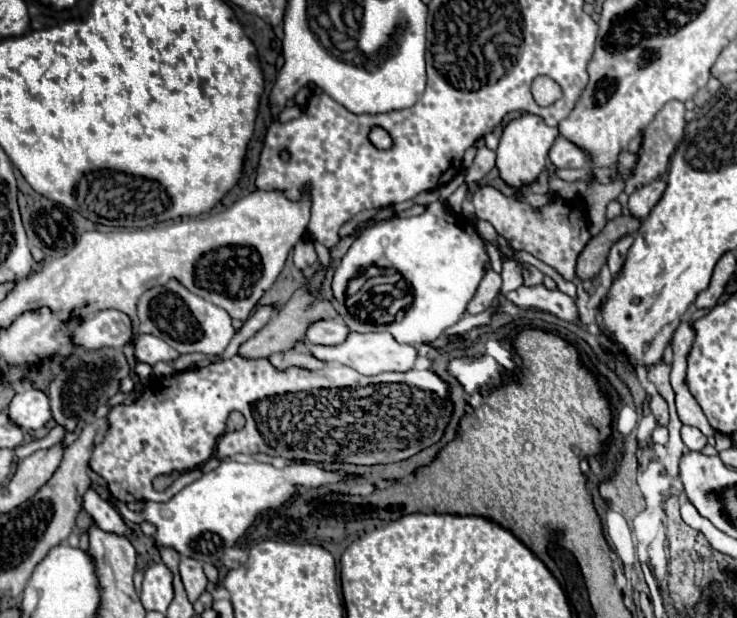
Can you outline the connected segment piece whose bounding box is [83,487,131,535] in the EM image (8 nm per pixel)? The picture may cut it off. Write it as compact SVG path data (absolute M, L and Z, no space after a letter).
M87 489L83 495L83 507L91 515L91 519L103 529L103 531L117 531L117 535L129 535L131 531L125 527L121 515L115 511L115 507L105 501L95 489Z

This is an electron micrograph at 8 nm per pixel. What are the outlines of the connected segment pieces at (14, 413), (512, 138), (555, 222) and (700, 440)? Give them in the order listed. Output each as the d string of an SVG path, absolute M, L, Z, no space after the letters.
M25 387L19 391L9 403L7 411L9 417L25 431L41 429L51 419L49 397L35 387Z
M523 113L519 119L509 121L503 129L503 135L497 147L497 169L501 179L509 183L513 189L521 189L527 183L533 183L537 175L545 169L547 153L557 135L559 135L557 127L545 125L545 121L533 113Z
M485 185L473 193L475 215L483 221L489 221L499 235L503 235L515 251L527 251L537 259L545 261L553 269L557 269L565 279L575 279L575 263L577 255L583 251L585 243L591 239L585 219L585 207L581 203L565 203L555 205L549 203L545 207L531 207L525 201L515 197L507 197L501 191Z
M683 427L681 437L691 451L701 451L707 445L707 437L701 431L697 431L697 427Z

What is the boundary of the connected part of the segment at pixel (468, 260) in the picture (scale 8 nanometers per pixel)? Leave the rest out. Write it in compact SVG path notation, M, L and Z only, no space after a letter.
M439 199L419 217L393 217L379 221L355 237L333 275L333 307L343 317L349 331L357 333L391 333L397 343L417 345L437 339L447 327L455 325L469 299L477 291L481 275L489 267L489 257L475 225L463 215L455 215Z

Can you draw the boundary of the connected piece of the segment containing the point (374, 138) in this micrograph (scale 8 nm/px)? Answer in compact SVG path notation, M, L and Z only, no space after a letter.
M375 127L371 133L369 133L369 139L371 143L377 147L377 149L389 149L393 145L393 141L389 139L389 135L385 135L385 131L381 131L379 127Z

